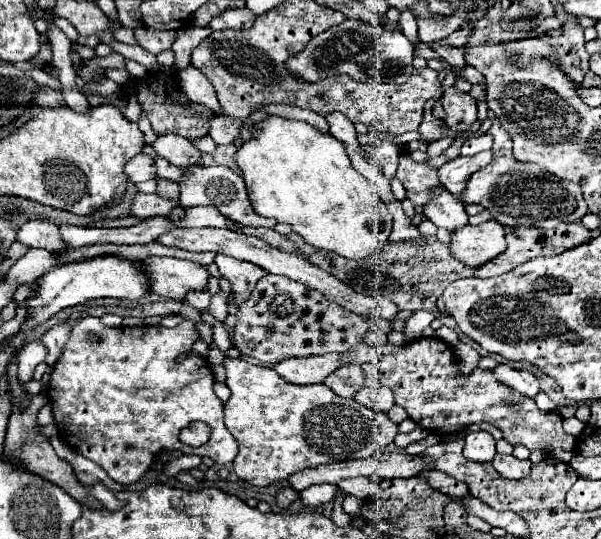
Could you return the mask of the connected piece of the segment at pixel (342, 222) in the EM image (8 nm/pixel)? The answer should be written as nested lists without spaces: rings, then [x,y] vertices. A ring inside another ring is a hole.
[[[272,115],[258,123],[258,129],[252,129],[252,139],[236,153],[236,163],[242,169],[254,211],[262,217],[272,217],[278,223],[288,223],[292,231],[302,235],[312,247],[334,251],[348,259],[366,259],[386,247],[392,231],[392,217],[384,201],[372,193],[366,177],[352,167],[344,145],[332,135],[324,135],[304,121],[290,121]]]

